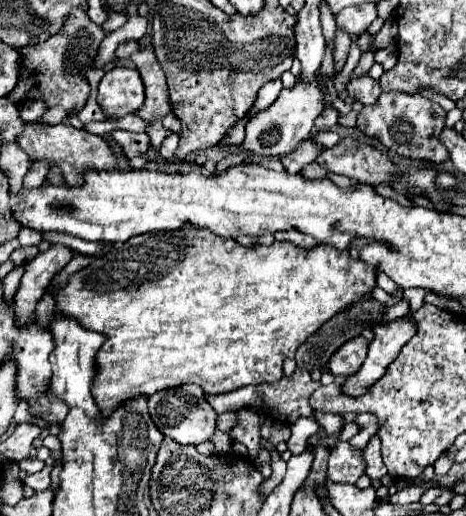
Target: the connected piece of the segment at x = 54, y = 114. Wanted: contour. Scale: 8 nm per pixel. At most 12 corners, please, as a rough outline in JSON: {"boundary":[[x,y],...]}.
{"boundary":[[63,107],[48,109],[37,121],[56,125],[65,123]]}

